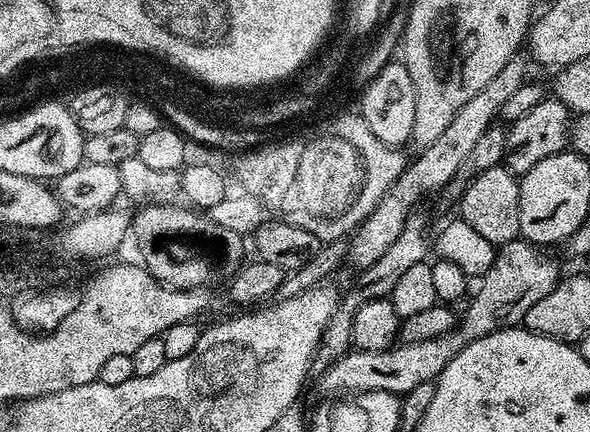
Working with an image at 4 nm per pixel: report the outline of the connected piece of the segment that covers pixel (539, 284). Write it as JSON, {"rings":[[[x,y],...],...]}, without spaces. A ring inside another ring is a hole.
{"rings":[[[517,238],[499,245],[494,258],[494,266],[486,270],[484,276],[479,277],[477,286],[471,293],[467,301],[468,309],[464,316],[459,317],[458,327],[449,332],[446,336],[432,338],[426,342],[410,342],[409,344],[400,342],[390,348],[383,348],[380,352],[361,352],[359,350],[349,350],[340,356],[332,365],[323,369],[320,375],[320,388],[324,392],[340,392],[336,394],[355,394],[357,392],[369,392],[370,390],[382,390],[383,392],[412,392],[419,384],[435,381],[436,377],[446,370],[446,366],[462,349],[470,342],[474,342],[483,336],[489,336],[491,332],[500,332],[503,328],[517,327],[523,321],[524,315],[534,306],[534,302],[542,302],[550,290],[554,290],[556,281],[561,279],[562,271],[548,256],[543,256],[541,249],[535,244],[529,244],[523,238]]]}

